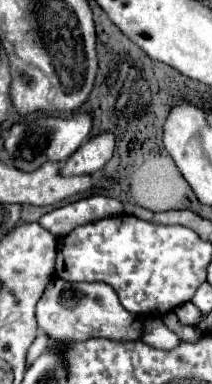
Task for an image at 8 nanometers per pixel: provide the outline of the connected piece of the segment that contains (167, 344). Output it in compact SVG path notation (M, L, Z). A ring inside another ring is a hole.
M149 318L147 322L147 332L143 336L143 342L147 342L149 346L155 348L163 348L163 350L171 350L179 346L179 338L175 332L171 332L161 318Z

